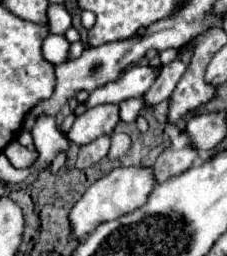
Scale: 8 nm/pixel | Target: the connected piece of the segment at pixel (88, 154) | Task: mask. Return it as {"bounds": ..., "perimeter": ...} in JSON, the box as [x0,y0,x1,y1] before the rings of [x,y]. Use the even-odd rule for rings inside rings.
{"bounds":[77,135,111,169],"perimeter":[[[101,135],[99,139],[95,139],[95,141],[87,143],[87,145],[81,145],[79,157],[77,157],[77,167],[85,169],[85,167],[91,167],[93,163],[101,161],[107,155],[109,145],[111,145],[111,137],[109,135]]]}

